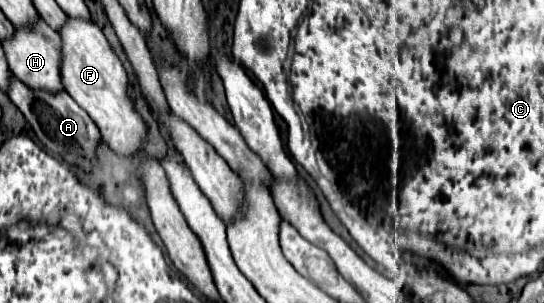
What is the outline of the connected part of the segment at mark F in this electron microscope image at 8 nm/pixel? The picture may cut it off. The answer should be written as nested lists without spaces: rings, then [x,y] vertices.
[[[68,17],[66,23],[58,29],[62,39],[62,63],[60,63],[60,79],[66,93],[92,117],[98,125],[102,139],[122,155],[132,155],[142,147],[146,137],[146,125],[140,115],[134,111],[132,101],[126,95],[128,75],[110,49],[104,33],[96,23],[80,17]]]

